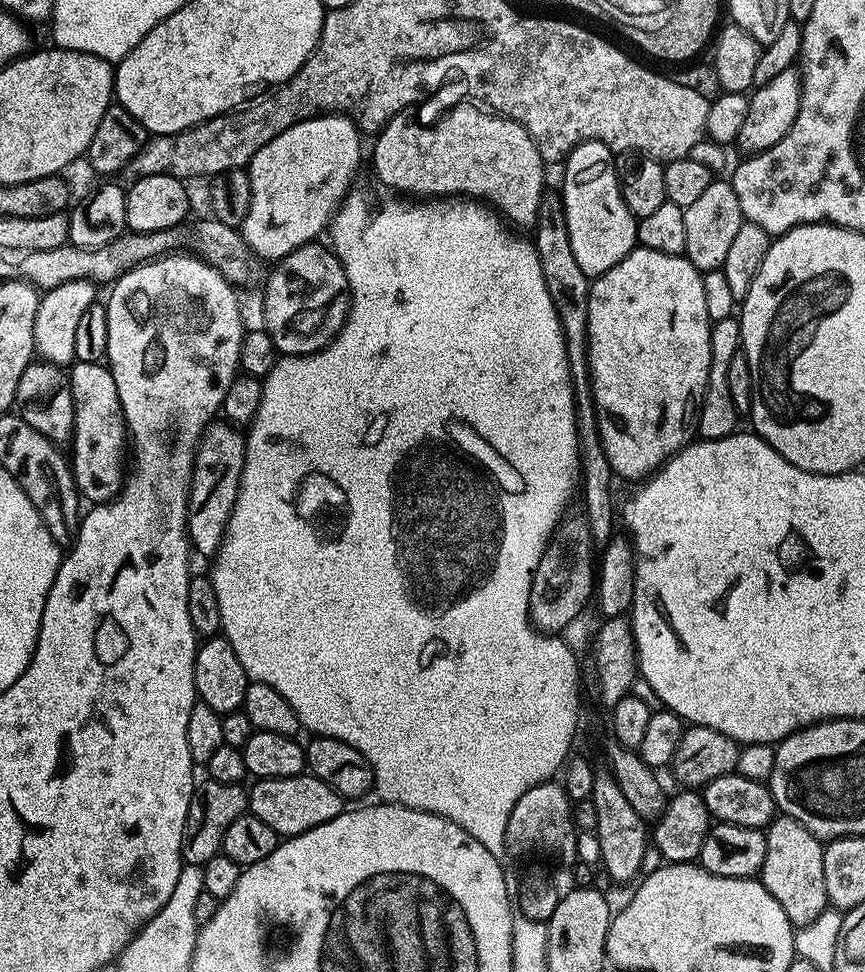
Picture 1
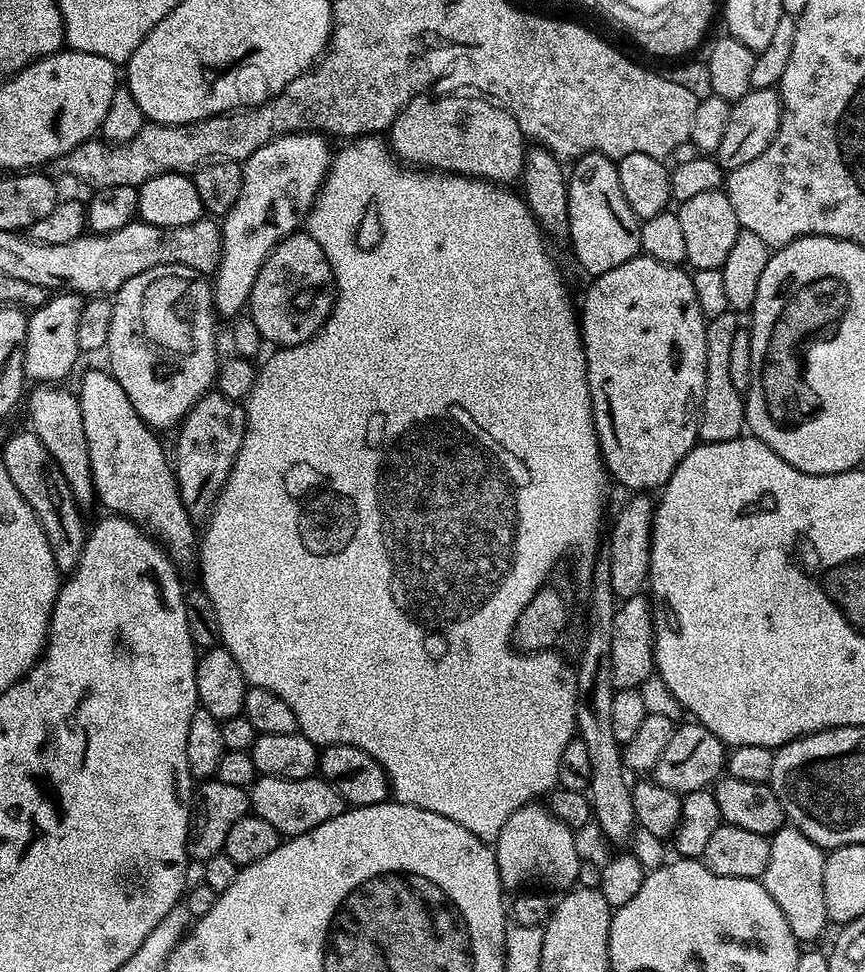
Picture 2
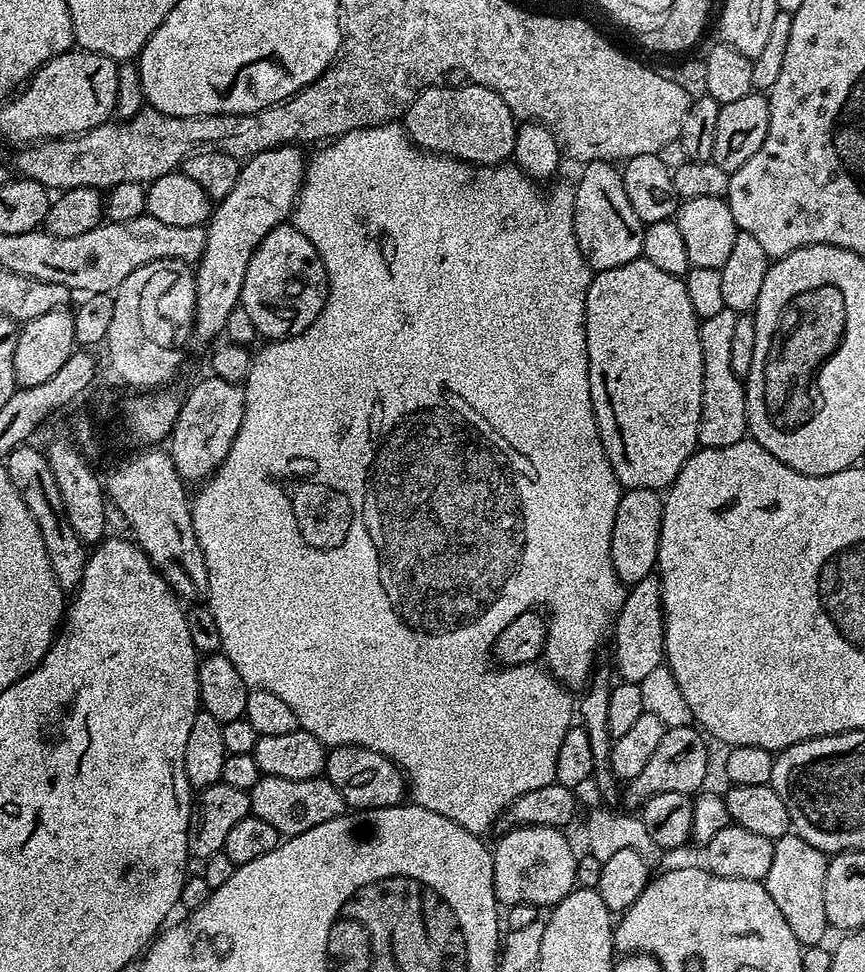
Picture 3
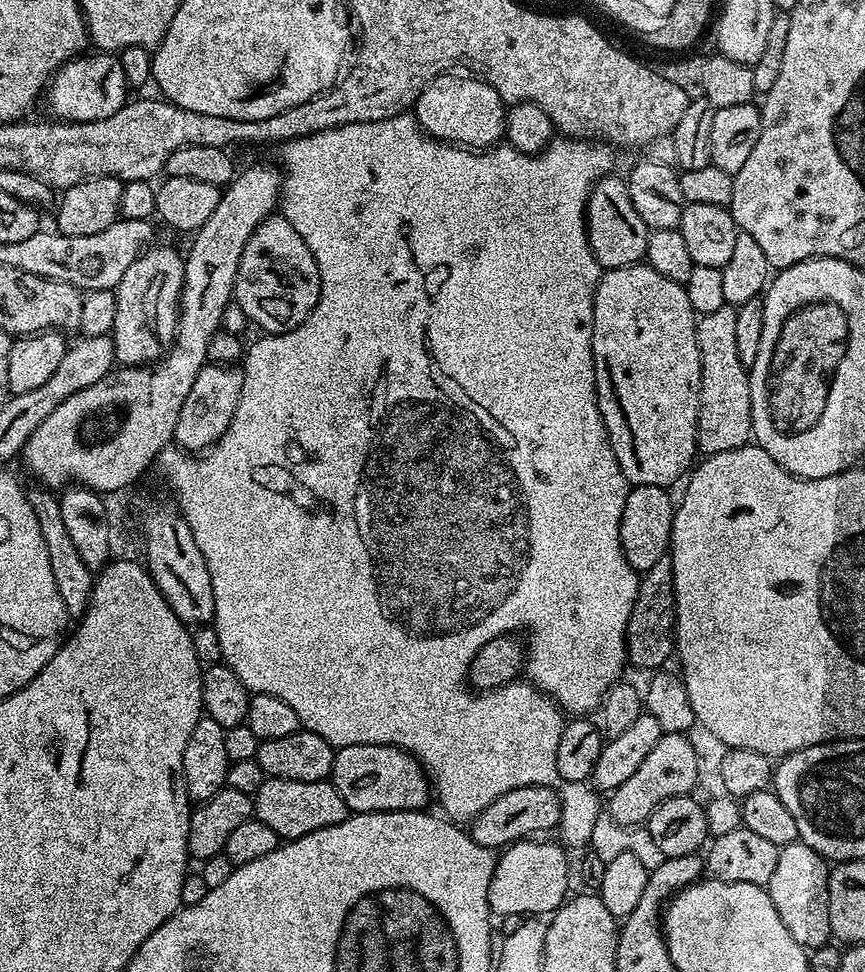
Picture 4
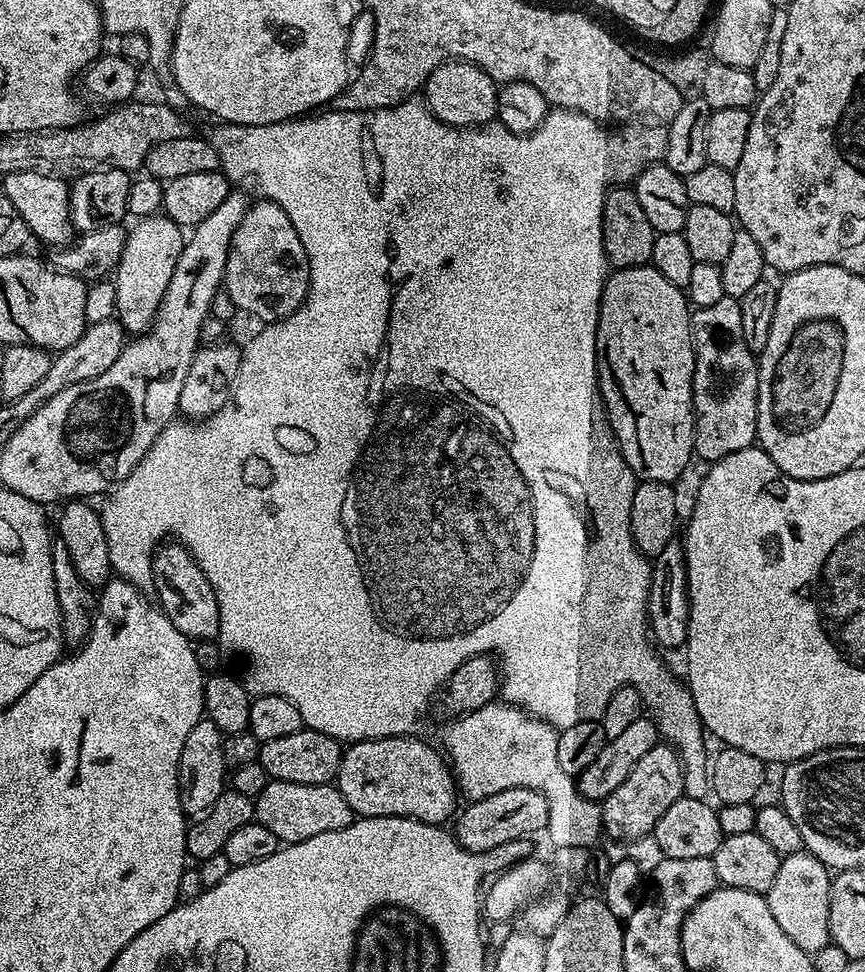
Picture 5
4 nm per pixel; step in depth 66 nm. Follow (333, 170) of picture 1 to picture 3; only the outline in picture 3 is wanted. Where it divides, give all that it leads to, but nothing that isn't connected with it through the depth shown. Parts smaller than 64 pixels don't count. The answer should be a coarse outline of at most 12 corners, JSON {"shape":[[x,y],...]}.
{"shape":[[306,156],[240,165],[194,268],[197,337],[223,333],[254,250],[291,217]]}

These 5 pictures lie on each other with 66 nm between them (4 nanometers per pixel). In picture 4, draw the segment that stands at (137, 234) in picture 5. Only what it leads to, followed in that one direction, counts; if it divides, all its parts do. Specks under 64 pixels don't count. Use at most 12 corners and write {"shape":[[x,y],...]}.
{"shape":[[149,247],[114,289],[124,366],[172,347],[184,256]]}

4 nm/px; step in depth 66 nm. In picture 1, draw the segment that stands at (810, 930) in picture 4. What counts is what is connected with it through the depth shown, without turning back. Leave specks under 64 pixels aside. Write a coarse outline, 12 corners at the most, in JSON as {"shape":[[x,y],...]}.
{"shape":[[780,814],[766,829],[764,888],[793,929],[828,907],[824,844]]}

